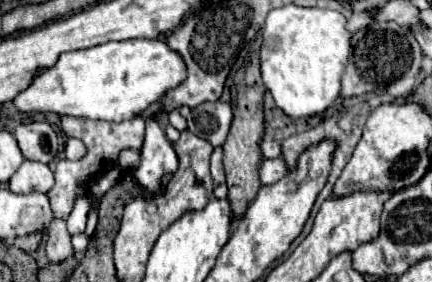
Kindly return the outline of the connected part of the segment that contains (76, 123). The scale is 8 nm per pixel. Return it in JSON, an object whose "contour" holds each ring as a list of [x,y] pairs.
{"contour":[[[61,116],[61,130],[69,138],[79,138],[87,146],[87,154],[76,162],[67,159],[60,160],[55,166],[55,186],[47,194],[51,202],[51,210],[55,218],[67,220],[67,216],[73,210],[73,204],[79,194],[85,190],[85,182],[91,178],[99,176],[101,172],[113,168],[117,164],[117,156],[125,148],[141,148],[143,146],[143,136],[145,136],[145,120],[141,116],[136,116],[132,120],[121,123],[107,122],[101,120],[83,120],[83,118],[73,118],[73,116]]]}

